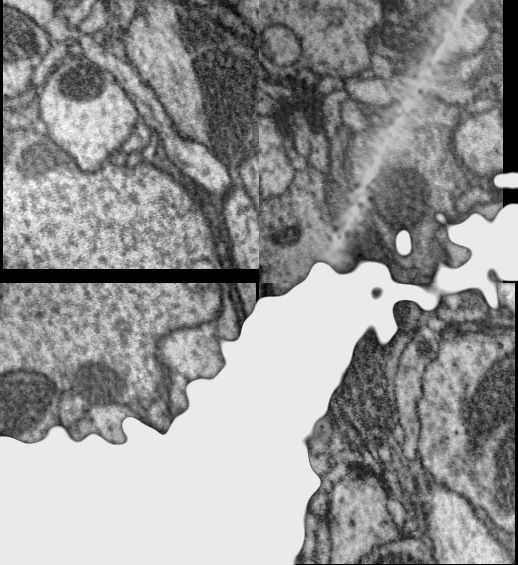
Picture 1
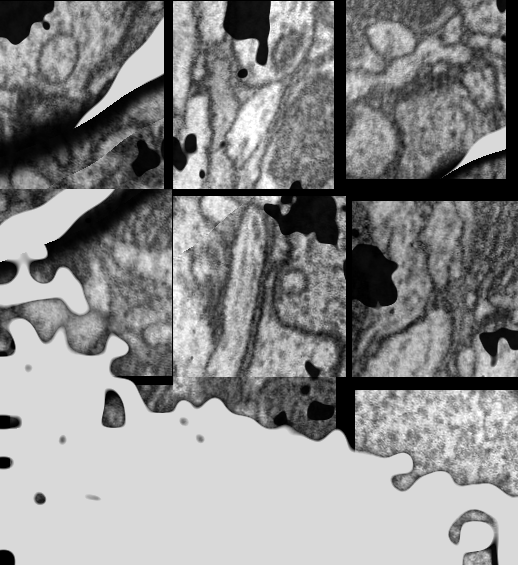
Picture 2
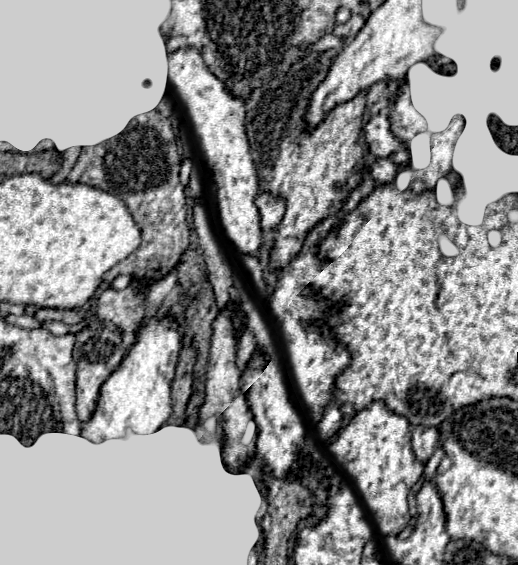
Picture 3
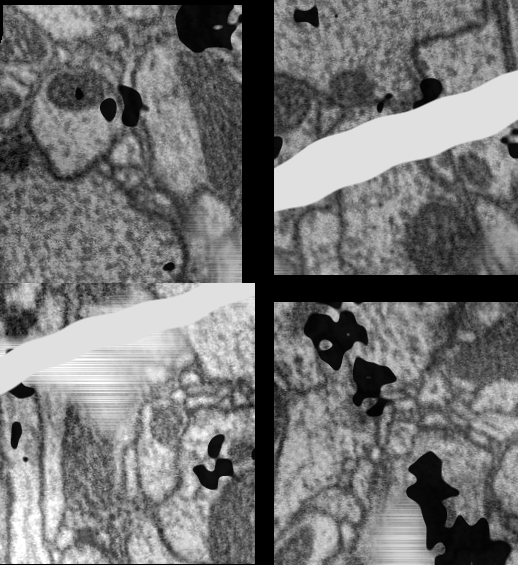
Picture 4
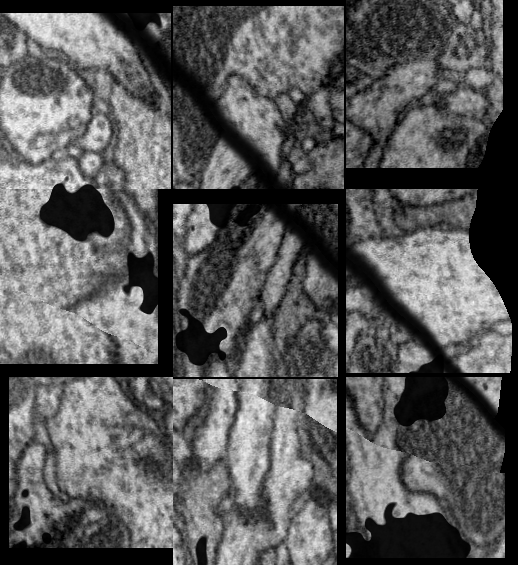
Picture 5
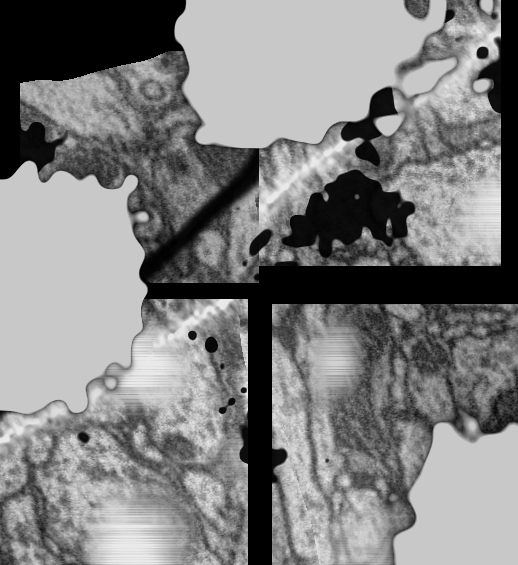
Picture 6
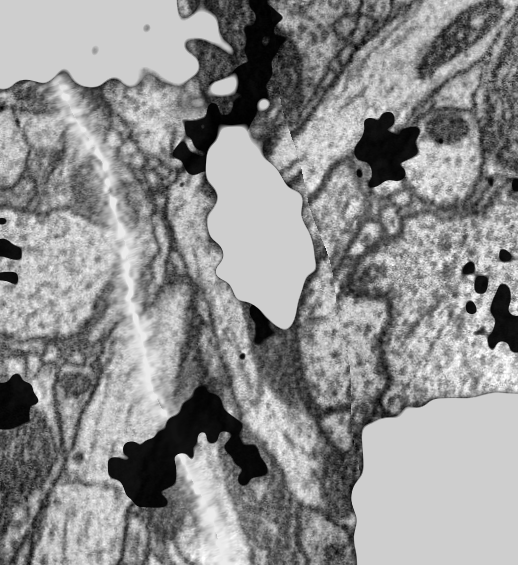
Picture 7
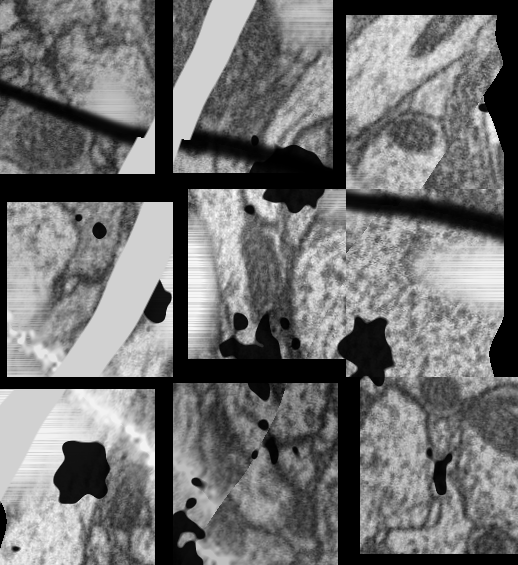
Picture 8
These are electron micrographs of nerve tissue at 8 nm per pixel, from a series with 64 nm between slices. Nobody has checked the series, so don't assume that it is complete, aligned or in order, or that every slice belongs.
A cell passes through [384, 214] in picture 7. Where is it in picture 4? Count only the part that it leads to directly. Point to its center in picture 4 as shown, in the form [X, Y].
[128, 180]

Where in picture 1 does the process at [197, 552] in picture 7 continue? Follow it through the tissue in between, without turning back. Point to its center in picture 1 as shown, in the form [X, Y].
[359, 519]

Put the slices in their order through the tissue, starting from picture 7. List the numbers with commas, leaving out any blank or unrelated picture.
7, 8, 3, 5, 6, 4, 2, 1

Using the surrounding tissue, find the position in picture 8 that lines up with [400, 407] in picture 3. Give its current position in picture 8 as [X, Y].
[411, 394]

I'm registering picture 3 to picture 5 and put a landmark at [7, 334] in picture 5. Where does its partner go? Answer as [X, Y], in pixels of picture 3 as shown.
[448, 368]

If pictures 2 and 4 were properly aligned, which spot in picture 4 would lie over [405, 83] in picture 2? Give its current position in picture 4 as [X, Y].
[480, 432]

